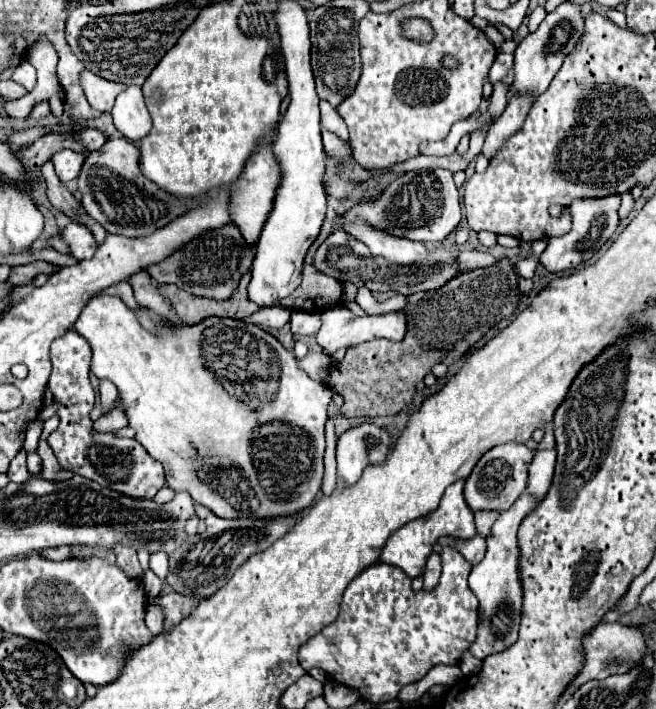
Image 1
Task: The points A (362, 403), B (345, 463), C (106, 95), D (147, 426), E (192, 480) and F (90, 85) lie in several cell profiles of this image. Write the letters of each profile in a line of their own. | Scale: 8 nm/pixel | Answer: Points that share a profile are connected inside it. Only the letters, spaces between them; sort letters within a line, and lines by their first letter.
A
B
C F
D E

